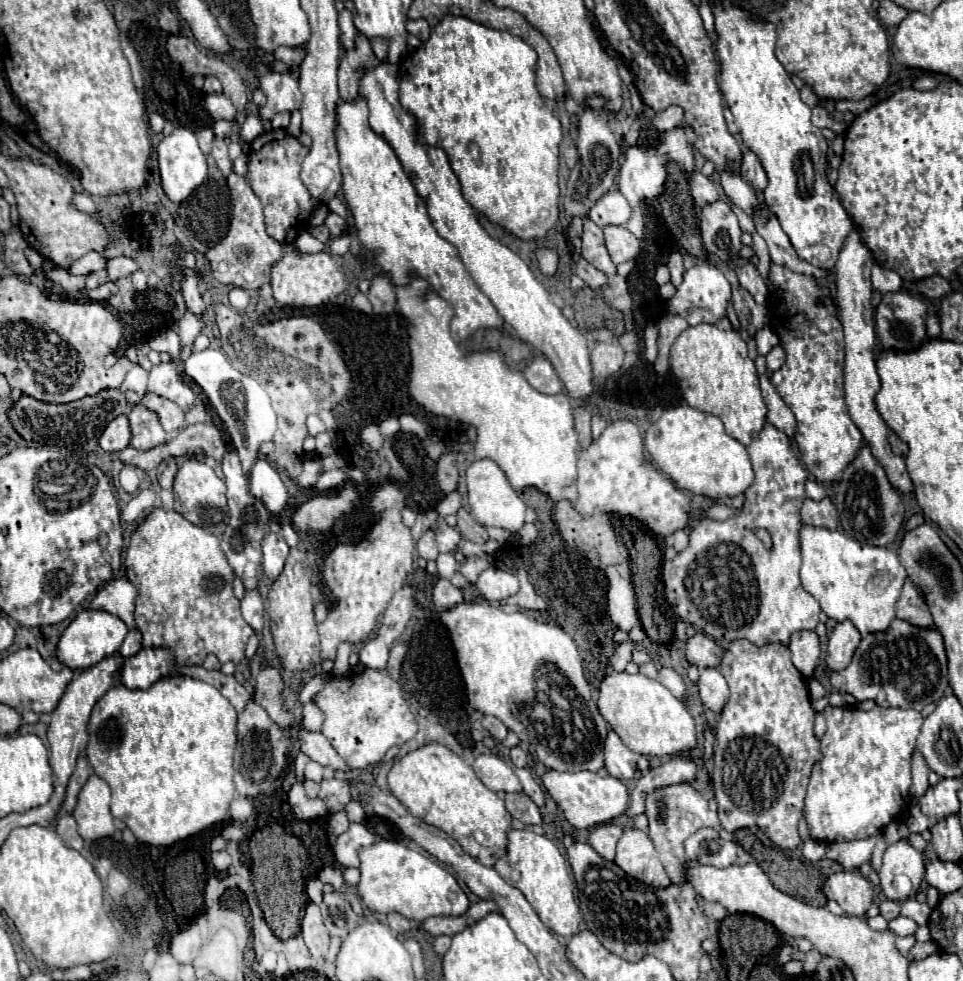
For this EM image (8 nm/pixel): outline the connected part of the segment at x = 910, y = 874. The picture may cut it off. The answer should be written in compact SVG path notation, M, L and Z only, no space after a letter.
M908 839L892 843L884 853L880 869L880 887L892 901L906 901L916 895L924 875L922 853L916 851Z

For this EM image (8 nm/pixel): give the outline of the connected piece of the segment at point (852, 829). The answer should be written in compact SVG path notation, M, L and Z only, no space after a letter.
M826 707L826 733L820 739L822 745L822 761L814 765L810 785L806 789L806 823L810 837L822 843L834 841L852 841L852 839L868 839L876 835L882 827L886 827L896 815L900 815L908 805L908 789L910 789L910 763L912 751L916 745L916 737L920 735L920 727L924 717L914 709L884 709L874 707L872 711L848 709L848 707Z

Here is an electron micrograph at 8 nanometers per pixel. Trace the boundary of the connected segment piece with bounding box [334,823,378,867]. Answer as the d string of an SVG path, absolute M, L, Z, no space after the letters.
M350 823L350 829L342 835L338 835L338 839L336 839L336 845L334 845L336 861L342 867L360 867L358 849L370 847L376 841L378 841L378 837L374 833L370 833L364 825Z

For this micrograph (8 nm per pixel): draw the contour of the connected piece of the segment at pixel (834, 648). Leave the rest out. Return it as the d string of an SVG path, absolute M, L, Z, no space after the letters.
M842 621L834 627L834 631L830 633L830 641L828 641L828 657L826 657L826 665L832 671L842 671L844 667L848 667L854 649L860 645L860 633L856 631L856 627L850 621Z

